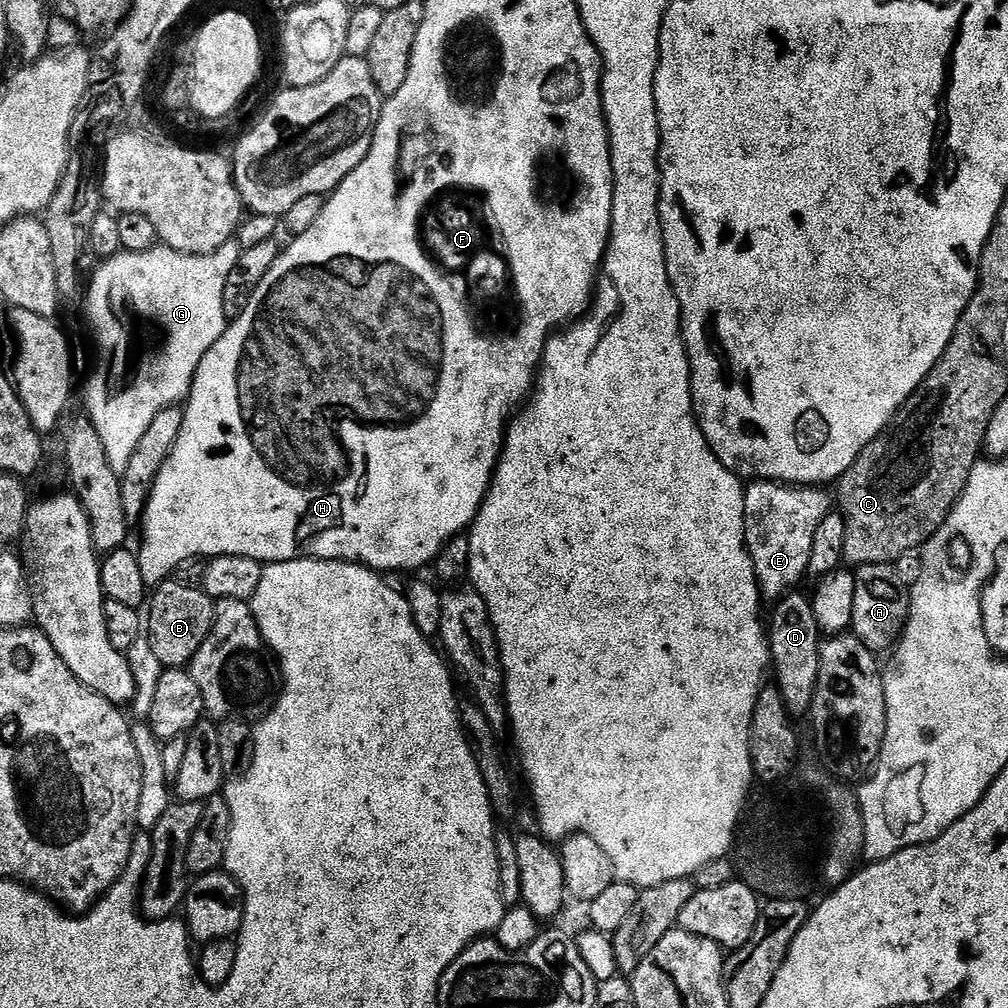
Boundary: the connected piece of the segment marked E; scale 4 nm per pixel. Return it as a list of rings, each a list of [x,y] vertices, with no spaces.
[[[758,480],[749,483],[744,489],[744,533],[750,562],[756,575],[756,585],[760,587],[761,597],[765,601],[775,602],[787,596],[790,590],[801,587],[800,583],[808,576],[810,549],[814,546],[814,533],[818,522],[833,511],[834,500],[820,486],[793,486],[774,480]]]

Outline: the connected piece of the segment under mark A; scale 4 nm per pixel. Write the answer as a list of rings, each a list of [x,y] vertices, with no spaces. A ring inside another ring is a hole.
[[[861,564],[855,569],[854,618],[850,632],[873,654],[895,649],[908,622],[910,588],[907,583],[904,585],[896,570],[891,564]]]

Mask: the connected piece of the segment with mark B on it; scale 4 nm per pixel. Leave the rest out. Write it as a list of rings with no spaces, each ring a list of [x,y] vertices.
[[[169,578],[164,583],[155,585],[153,592],[156,593],[152,592],[147,601],[146,644],[148,640],[148,648],[152,651],[153,658],[164,668],[184,668],[191,665],[198,646],[212,628],[213,601],[207,592],[196,588],[179,584],[176,578]]]

